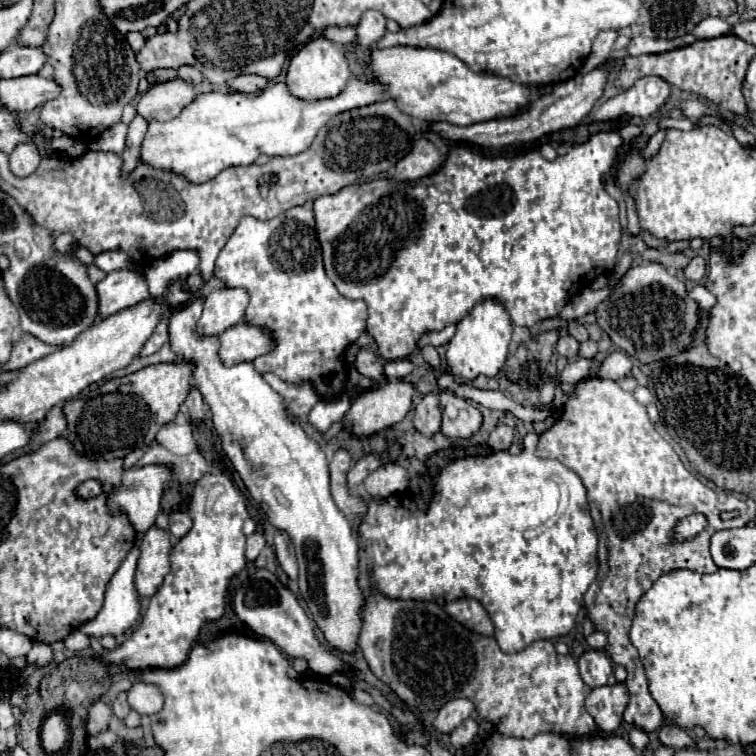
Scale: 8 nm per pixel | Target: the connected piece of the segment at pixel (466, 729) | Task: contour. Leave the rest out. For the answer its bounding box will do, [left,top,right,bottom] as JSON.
[450,719,478,747]

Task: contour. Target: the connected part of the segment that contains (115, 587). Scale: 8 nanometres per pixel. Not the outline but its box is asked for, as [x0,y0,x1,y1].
[78,547,140,639]

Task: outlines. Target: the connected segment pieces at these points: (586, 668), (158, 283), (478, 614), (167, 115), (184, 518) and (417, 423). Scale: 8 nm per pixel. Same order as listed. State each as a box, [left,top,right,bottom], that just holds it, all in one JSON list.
[[578,649,612,689],[146,251,198,297],[444,597,494,635],[136,79,198,121],[170,511,192,539],[414,393,442,435]]

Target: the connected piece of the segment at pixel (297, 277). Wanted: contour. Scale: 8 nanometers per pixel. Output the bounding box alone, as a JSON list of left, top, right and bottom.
[214,207,368,399]

